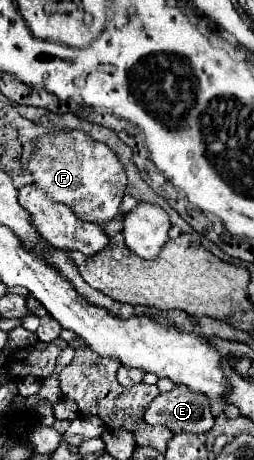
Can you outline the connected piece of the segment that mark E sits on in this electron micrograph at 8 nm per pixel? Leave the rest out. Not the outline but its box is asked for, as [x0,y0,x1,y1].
[145,386,213,434]

